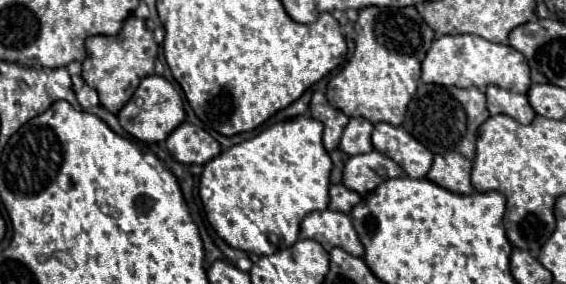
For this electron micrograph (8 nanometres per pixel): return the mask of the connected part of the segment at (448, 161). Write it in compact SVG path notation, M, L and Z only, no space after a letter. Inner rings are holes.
M457 151L435 155L427 179L453 191L453 193L473 193L471 185L471 161Z

